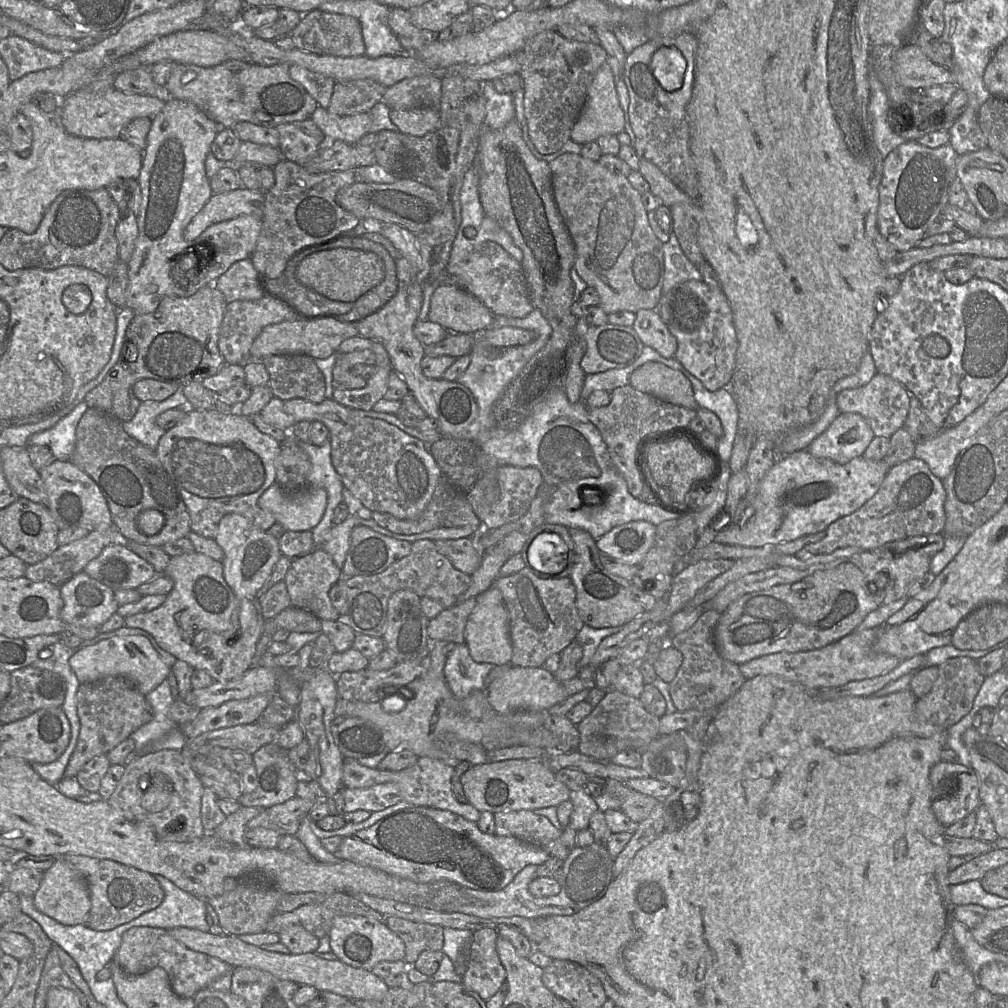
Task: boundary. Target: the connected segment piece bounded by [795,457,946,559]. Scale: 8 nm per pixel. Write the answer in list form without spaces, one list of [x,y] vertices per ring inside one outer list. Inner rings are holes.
[[[913,457],[890,468],[872,498],[855,512],[831,523],[822,540],[805,545],[795,555],[807,559],[849,546],[862,550],[889,549],[890,543],[909,537],[943,533],[945,500],[942,480],[931,472],[923,460]]]

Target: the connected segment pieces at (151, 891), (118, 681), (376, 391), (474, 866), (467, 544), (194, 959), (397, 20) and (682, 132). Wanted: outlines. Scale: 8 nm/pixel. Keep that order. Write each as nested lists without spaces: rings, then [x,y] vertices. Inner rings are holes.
[[[84,855],[57,856],[81,873],[87,881],[91,907],[84,925],[95,931],[110,931],[126,924],[143,913],[156,909],[164,900],[165,893],[153,875],[110,859],[97,859]]]
[[[122,676],[81,683],[76,693],[76,702],[80,732],[76,747],[64,771],[64,778],[75,778],[88,761],[95,756],[106,755],[153,718],[153,710],[146,696],[129,679]]]
[[[376,367],[374,373],[367,379],[365,387],[353,390],[335,389],[332,399],[351,409],[369,411],[384,398],[391,370]]]
[[[408,805],[374,825],[343,838],[334,855],[416,883],[451,883],[479,891],[506,887],[527,865],[541,865],[550,854],[513,836],[483,833],[477,823],[448,810]]]
[[[476,536],[455,540],[436,540],[436,548],[452,565],[463,573],[472,575],[480,566],[483,551]]]
[[[144,926],[132,927],[124,933],[114,958],[122,970],[130,975],[141,975],[155,967],[163,968],[174,993],[182,998],[194,998],[200,990],[233,969],[215,957],[187,948],[165,929]]]
[[[391,8],[388,24],[405,50],[417,50],[435,39],[431,31],[422,31],[410,19],[409,10]]]
[[[690,33],[649,39],[627,56],[624,71],[624,81],[630,97],[630,124],[636,138],[633,148],[640,159],[656,165],[681,191],[694,200],[699,198],[698,174],[690,150],[690,126],[686,107],[692,96],[697,43],[696,36]],[[661,46],[676,47],[686,60],[687,66],[680,89],[665,90],[653,74],[652,58]]]

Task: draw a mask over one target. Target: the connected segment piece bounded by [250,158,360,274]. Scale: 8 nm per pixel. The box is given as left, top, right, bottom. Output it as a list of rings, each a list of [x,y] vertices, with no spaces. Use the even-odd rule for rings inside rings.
[[[282,158],[272,167],[275,183],[265,192],[262,228],[250,260],[264,274],[274,260],[290,260],[298,251],[348,234],[360,222],[336,202],[337,192],[356,182],[356,169],[311,173],[304,166]]]

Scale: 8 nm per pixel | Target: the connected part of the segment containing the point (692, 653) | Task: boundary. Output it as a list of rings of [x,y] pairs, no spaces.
[[[704,609],[689,629],[674,635],[670,642],[682,653],[683,660],[674,679],[669,683],[669,695],[677,711],[715,710],[736,693],[746,679],[739,665],[722,658],[714,643],[714,630],[722,613]]]

